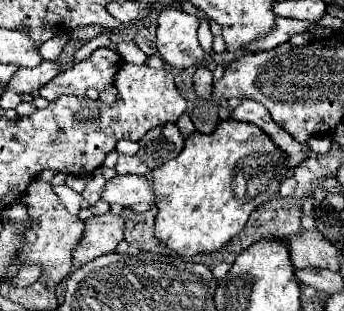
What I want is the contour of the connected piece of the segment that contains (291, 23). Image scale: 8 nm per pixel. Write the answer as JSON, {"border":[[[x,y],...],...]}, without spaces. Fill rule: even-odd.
{"border":[[[279,17],[277,19],[277,27],[275,33],[269,35],[267,39],[257,39],[257,43],[253,43],[253,47],[249,47],[249,51],[263,51],[263,49],[271,49],[277,47],[285,41],[289,41],[293,35],[309,31],[311,27],[315,27],[317,21],[299,21],[299,19],[289,19],[289,17]]]}

